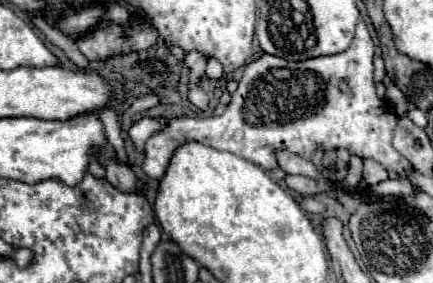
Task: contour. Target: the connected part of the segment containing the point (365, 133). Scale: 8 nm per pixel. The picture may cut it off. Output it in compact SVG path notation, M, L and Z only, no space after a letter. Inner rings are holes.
M363 20L357 22L355 38L345 52L331 54L331 56L317 56L317 58L309 58L303 62L291 62L291 60L285 60L279 56L263 54L261 58L257 58L245 66L243 76L239 80L239 86L231 94L231 102L219 118L207 116L207 118L173 118L173 120L167 120L167 128L163 132L153 134L145 144L143 172L149 178L161 180L161 176L165 174L165 170L169 166L173 152L181 144L195 140L195 142L207 144L211 148L217 148L217 150L233 152L233 154L261 166L263 170L279 168L277 158L275 158L275 154L279 150L289 150L301 158L311 160L315 150L329 152L329 150L345 148L345 150L349 150L349 154L355 154L361 160L369 158L369 160L379 162L385 170L397 172L401 182L409 182L407 174L411 172L411 162L403 154L399 154L391 144L393 130L397 126L399 118L385 102L379 104L379 96L375 92L373 54L375 54L375 44L373 44L371 34L367 30L367 24Z

